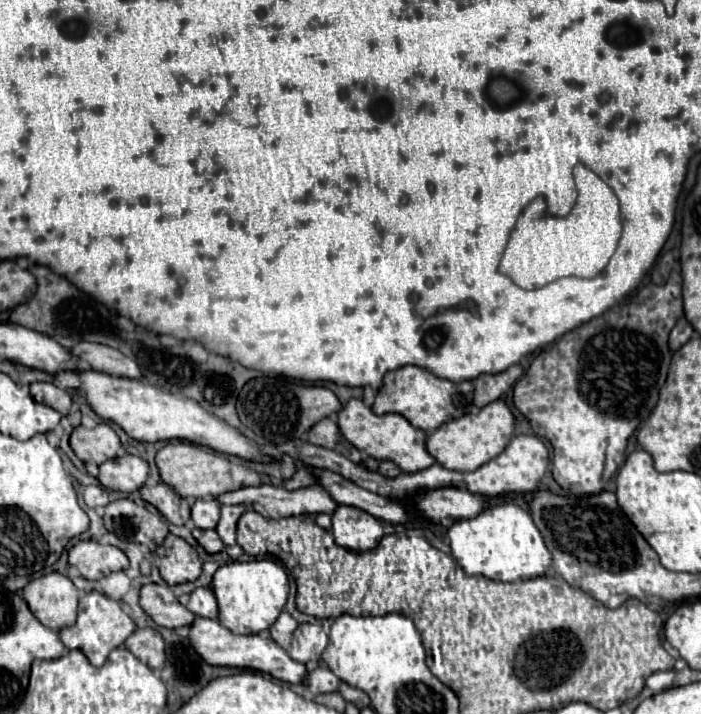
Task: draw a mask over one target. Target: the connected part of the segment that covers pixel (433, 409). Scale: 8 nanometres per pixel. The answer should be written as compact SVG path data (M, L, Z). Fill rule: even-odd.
M405 365L401 369L395 369L385 375L383 387L379 389L373 411L377 415L385 413L399 413L403 415L413 427L423 429L425 433L433 433L439 425L457 419L471 411L471 395L473 395L473 383L453 383L447 379L435 377L431 371L415 365Z

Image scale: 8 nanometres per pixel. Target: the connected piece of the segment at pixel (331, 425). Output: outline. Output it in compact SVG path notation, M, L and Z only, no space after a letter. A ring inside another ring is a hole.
M331 417L321 419L319 423L315 423L309 429L309 443L319 445L319 447L325 447L325 449L331 449L331 451L337 451L337 453L345 455L347 459L351 459L353 463L361 463L359 449L355 449L353 445L349 445L345 441L345 437L341 435L337 423Z

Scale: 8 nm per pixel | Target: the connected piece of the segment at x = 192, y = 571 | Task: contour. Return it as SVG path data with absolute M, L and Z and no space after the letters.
M167 535L163 547L155 553L155 561L167 585L197 581L201 575L201 561L197 551L173 535Z

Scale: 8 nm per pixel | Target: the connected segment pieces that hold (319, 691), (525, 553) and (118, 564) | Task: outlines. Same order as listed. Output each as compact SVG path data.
M317 667L309 671L305 683L313 695L323 695L323 693L337 693L341 679L327 667Z
M495 503L477 517L457 521L447 531L451 555L467 575L483 575L493 581L533 579L551 567L551 555L531 515L515 503Z
M77 541L69 549L69 565L77 567L81 577L97 581L109 573L125 571L129 567L129 559L121 549L113 545L101 545L97 541Z

